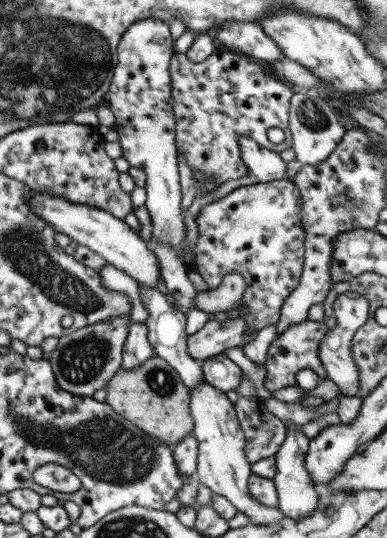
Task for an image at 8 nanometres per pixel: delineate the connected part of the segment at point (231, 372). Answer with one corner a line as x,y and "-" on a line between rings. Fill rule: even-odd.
220,353
200,362
203,379
212,388
224,393
236,390
242,378
242,371
236,362

